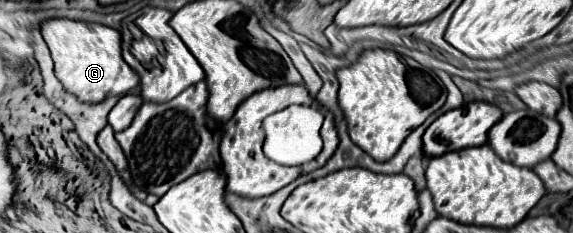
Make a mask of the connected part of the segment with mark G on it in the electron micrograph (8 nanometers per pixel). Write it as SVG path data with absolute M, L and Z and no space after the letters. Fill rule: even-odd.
M48 19L40 25L40 33L50 49L58 81L78 99L86 103L100 103L112 95L126 95L140 83L138 73L134 73L120 55L118 29L74 19Z

